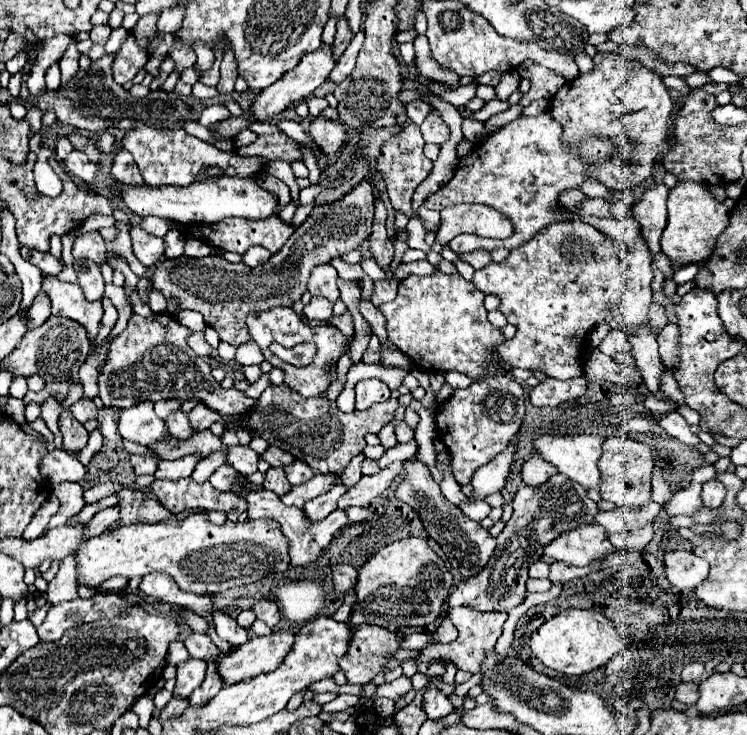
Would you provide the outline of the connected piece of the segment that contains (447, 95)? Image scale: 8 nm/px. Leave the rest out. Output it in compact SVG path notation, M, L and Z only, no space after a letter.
M430 80L428 86L430 86L430 90L434 90L443 100L456 107L464 106L466 102L469 102L476 96L476 84L474 82L464 85L462 88L458 88L458 90L450 90L444 84L434 82L434 80Z

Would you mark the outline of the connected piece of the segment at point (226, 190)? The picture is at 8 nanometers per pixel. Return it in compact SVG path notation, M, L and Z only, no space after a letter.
M220 178L220 180L206 180L206 182L194 182L190 186L164 186L164 188L152 188L152 186L124 186L118 184L122 190L124 204L138 216L158 216L158 218L170 218L174 222L182 224L216 224L224 218L238 216L248 220L264 220L272 216L278 208L278 196L260 188L254 180L240 180L240 178Z

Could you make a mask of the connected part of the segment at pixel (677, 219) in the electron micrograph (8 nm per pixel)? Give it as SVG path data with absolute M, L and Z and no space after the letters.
M678 182L674 190L670 190L668 198L668 226L662 232L662 252L670 258L672 264L688 266L702 264L712 256L718 236L728 228L730 212L718 202L712 192L704 184L696 182Z

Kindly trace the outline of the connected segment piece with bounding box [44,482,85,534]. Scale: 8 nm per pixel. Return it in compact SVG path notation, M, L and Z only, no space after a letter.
M63 482L52 485L52 493L60 502L58 512L51 518L44 534L57 526L66 524L66 521L79 513L85 505L82 497L84 490L79 483Z

